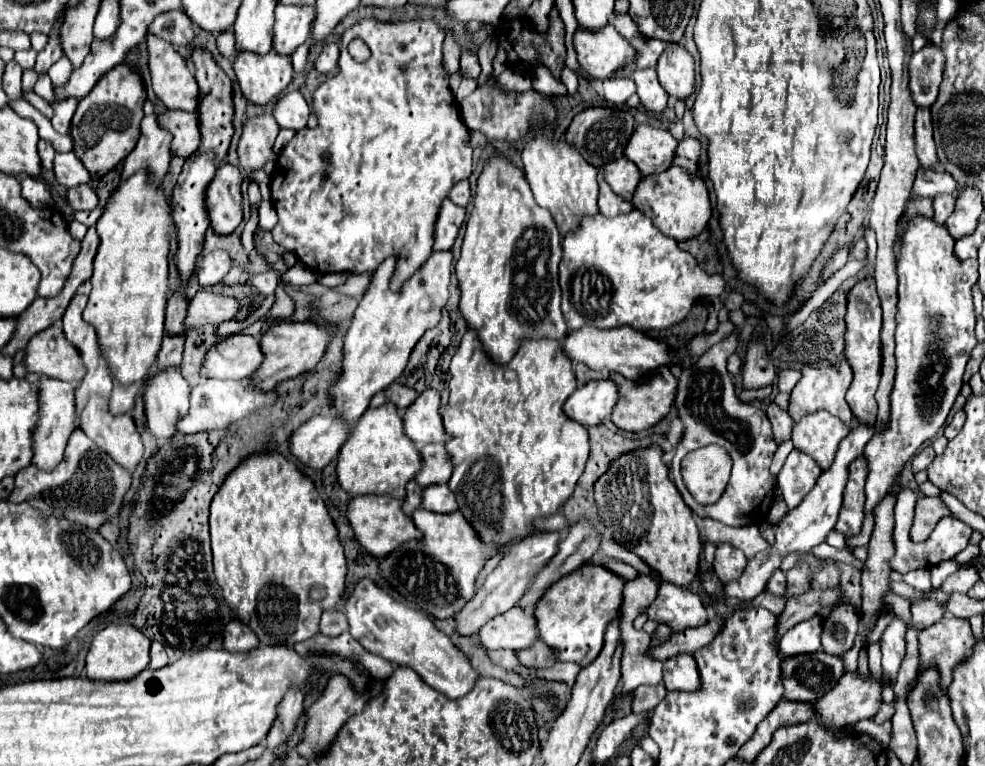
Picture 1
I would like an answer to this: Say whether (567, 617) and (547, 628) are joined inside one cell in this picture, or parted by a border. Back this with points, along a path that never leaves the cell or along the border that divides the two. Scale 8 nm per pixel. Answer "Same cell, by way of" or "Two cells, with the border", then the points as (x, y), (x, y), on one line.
Same cell, by way of (549, 630)

